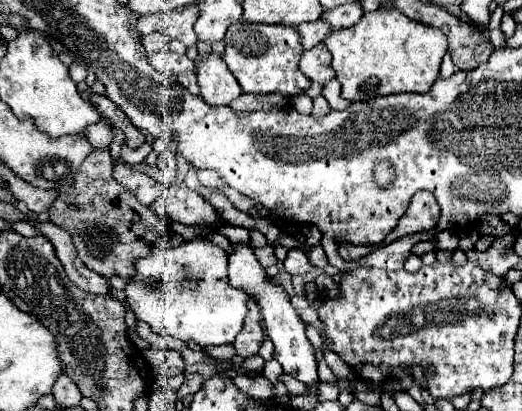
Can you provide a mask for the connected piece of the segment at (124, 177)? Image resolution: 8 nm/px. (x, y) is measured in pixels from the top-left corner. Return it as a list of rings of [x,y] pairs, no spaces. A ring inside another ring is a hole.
[[[124,164],[114,166],[114,178],[122,186],[132,190],[132,194],[144,206],[152,206],[158,198],[166,198],[166,194],[168,194],[168,186],[164,186],[162,182],[156,182],[154,178],[150,178],[150,176],[146,176],[142,172],[134,172]]]

